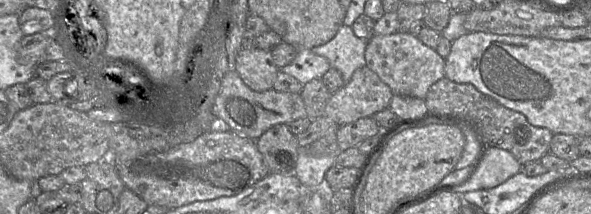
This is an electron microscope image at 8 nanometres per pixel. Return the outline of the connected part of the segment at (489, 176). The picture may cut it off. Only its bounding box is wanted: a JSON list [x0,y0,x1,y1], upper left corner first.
[453,146,522,193]

